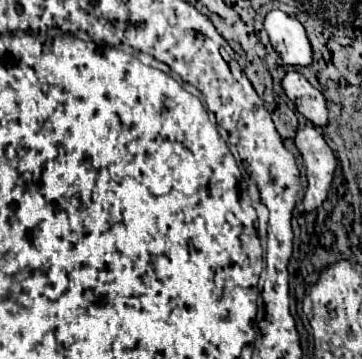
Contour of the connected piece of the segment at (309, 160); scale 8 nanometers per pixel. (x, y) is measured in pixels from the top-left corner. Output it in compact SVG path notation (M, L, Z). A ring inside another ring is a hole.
M301 127L297 131L295 143L307 167L308 189L302 203L305 211L309 213L321 207L327 199L337 167L337 157L327 145L321 129L317 127Z

